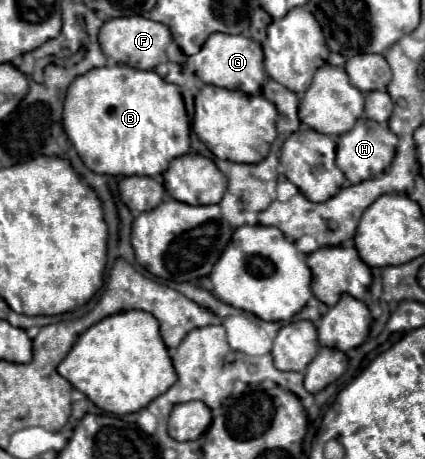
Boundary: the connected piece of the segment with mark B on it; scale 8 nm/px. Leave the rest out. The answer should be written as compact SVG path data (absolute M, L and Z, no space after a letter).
M108 64L76 76L66 92L62 118L78 156L96 174L158 176L172 158L190 150L190 124L180 88L164 82L154 70Z

